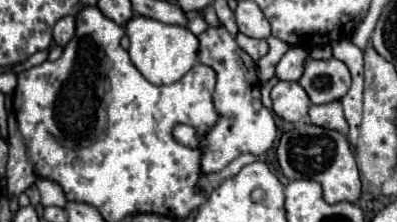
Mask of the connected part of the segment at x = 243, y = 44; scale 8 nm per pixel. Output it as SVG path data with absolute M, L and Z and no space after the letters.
M238 34L238 36L236 36L236 42L238 42L238 46L240 46L244 52L248 52L250 58L256 60L256 62L258 62L262 56L268 54L268 42L266 42L266 40L254 40L254 38L248 38L248 36L244 36L244 34Z

